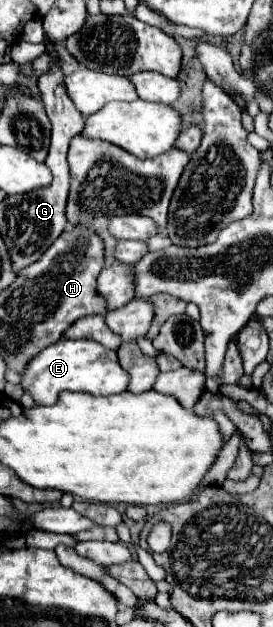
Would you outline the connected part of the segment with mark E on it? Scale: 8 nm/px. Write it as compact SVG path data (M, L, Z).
M60 339L56 345L44 349L36 359L30 361L30 369L22 375L22 387L28 389L38 405L58 403L62 391L88 391L92 395L112 395L124 393L128 389L130 377L118 363L118 355L112 349L96 341L72 341Z

